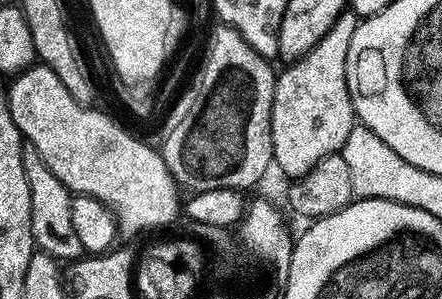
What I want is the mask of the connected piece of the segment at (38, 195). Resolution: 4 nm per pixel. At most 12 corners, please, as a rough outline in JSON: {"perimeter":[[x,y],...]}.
{"perimeter":[[30,146],[31,238],[60,262],[84,255],[73,194]]}

